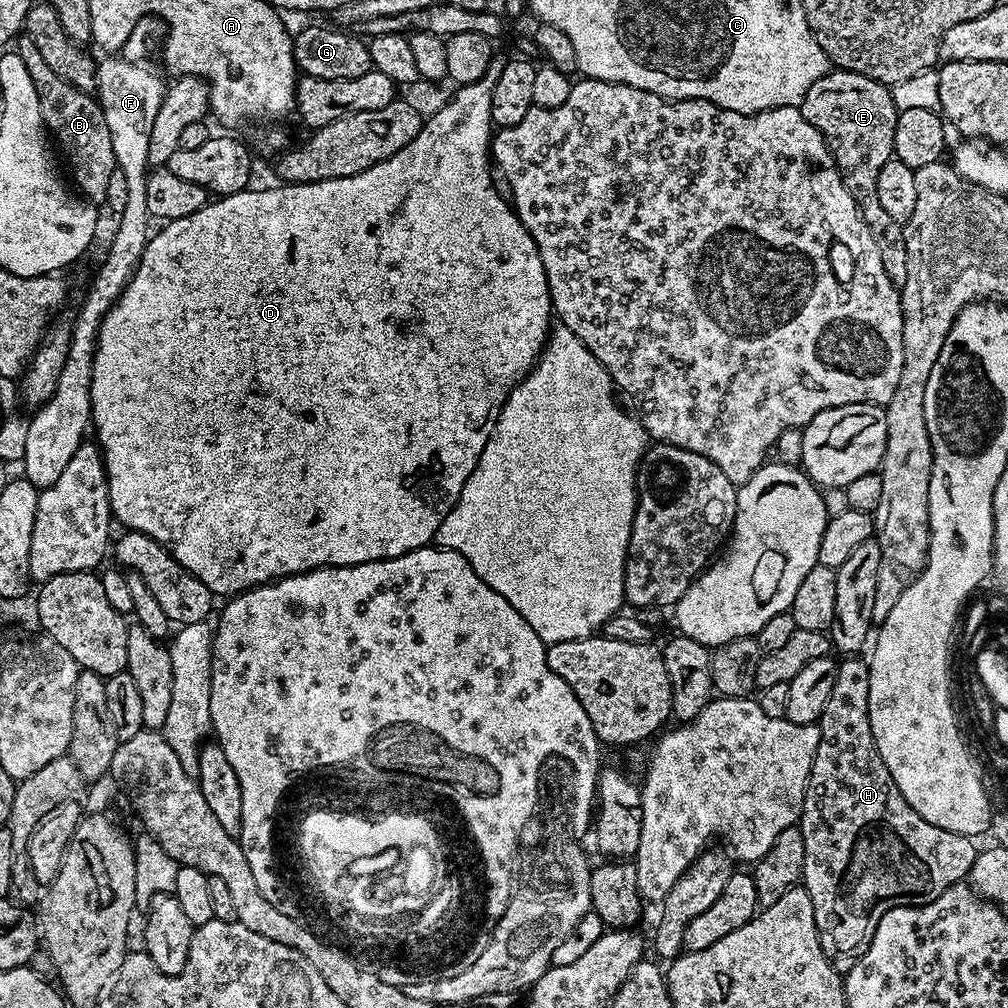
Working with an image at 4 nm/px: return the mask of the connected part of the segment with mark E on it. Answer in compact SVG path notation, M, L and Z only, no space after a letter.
M829 70L806 90L806 98L798 107L802 118L806 118L806 122L810 122L828 143L846 190L850 190L870 234L874 234L878 254L882 254L882 270L886 270L890 282L903 286L906 282L904 225L894 222L894 218L886 214L878 198L878 170L882 170L894 156L892 147L898 109L891 87L857 72Z

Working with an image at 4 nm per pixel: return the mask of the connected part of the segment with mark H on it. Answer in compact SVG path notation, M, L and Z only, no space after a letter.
M852 654L838 663L838 678L830 702L826 702L826 710L822 710L818 721L820 745L814 754L798 821L806 842L802 887L810 894L810 902L814 902L814 918L826 958L841 974L852 969L854 962L866 954L886 910L934 902L938 894L961 883L971 873L978 851L973 837L954 834L942 830L942 826L934 826L934 822L926 822L926 818L902 798L902 790L898 790L886 762L882 762L882 754L878 754L870 730L870 670L868 660L860 658Z

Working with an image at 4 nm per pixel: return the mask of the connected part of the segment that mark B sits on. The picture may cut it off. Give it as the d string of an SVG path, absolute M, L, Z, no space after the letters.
M21 35L18 40L18 51L22 62L26 62L26 71L34 81L34 90L38 90L38 106L42 106L44 126L51 139L60 143L68 164L72 167L71 179L76 179L75 187L93 205L104 204L106 189L110 186L110 174L114 174L116 159L114 158L114 142L110 142L110 126L106 126L106 118L100 109L100 101L95 95L70 86L42 58L38 46L30 42L30 38Z

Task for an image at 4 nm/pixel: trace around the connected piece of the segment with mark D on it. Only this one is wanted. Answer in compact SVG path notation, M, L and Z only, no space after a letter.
M493 55L490 66L478 82L461 84L456 93L445 102L431 117L425 119L419 134L398 154L362 170L362 174L354 174L346 178L330 178L322 182L309 184L281 183L280 188L249 187L243 192L235 192L229 196L213 199L202 210L194 214L186 214L186 218L167 221L161 232L153 231L148 237L148 244L141 256L136 272L130 278L119 301L105 314L103 325L96 342L95 360L93 362L93 381L90 382L90 400L92 402L91 427L95 430L95 443L100 445L104 453L104 469L108 475L110 490L110 506L112 515L120 520L128 530L135 530L154 538L179 564L198 582L206 582L208 589L217 597L231 598L256 588L260 584L271 584L285 576L297 576L303 572L312 572L315 568L345 568L347 564L365 564L371 560L393 560L407 552L429 547L436 539L438 526L450 514L450 510L458 502L462 494L462 486L466 486L466 478L478 466L478 458L482 450L486 450L488 437L494 430L494 422L506 402L506 398L516 389L517 384L531 372L540 356L544 345L548 343L550 325L554 320L552 310L552 295L546 282L546 270L542 266L542 258L538 254L538 246L534 238L526 230L526 226L516 215L513 205L498 198L495 186L491 184L490 141L494 135L494 125L490 118L490 94L494 94L494 82L498 82L498 74L502 74L505 57Z

